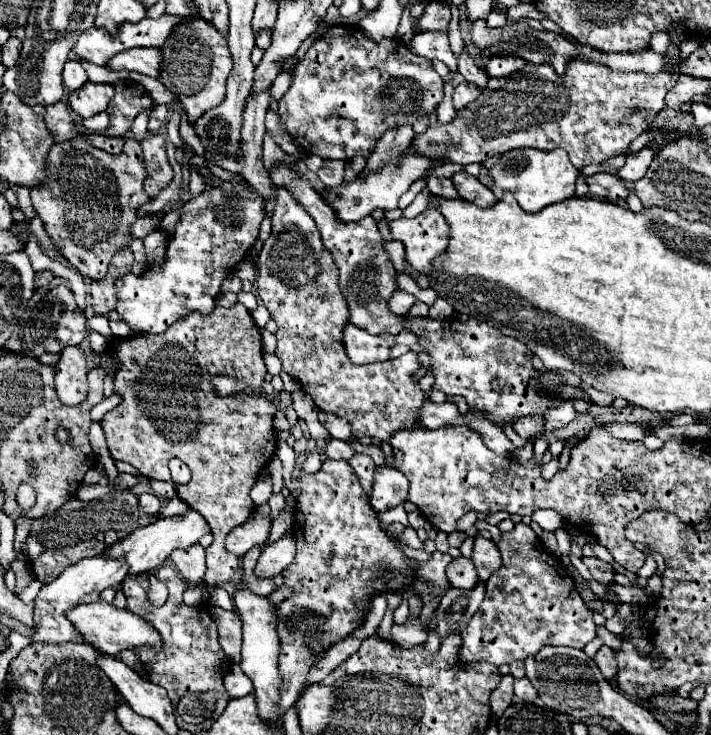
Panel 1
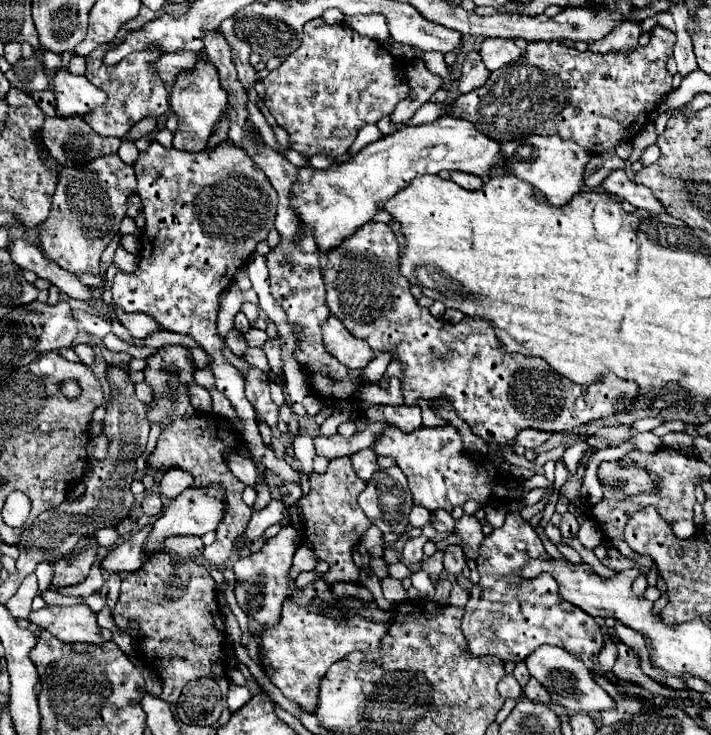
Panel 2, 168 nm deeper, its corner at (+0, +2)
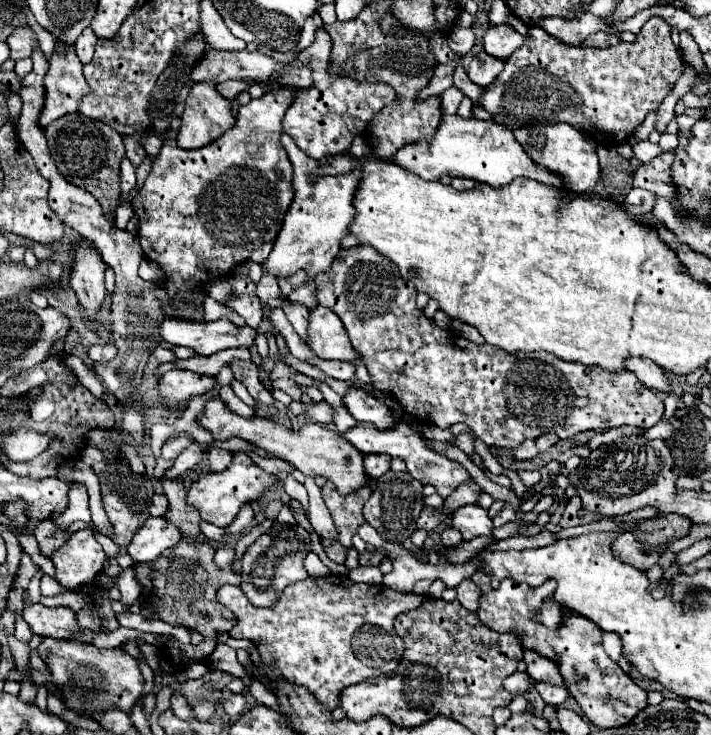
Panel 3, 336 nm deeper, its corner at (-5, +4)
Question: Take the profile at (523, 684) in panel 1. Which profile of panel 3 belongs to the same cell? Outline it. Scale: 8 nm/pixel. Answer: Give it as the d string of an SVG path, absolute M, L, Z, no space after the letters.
M538 682L536 690L548 706L560 706L568 698L568 690L562 690L562 686L550 686L550 684Z

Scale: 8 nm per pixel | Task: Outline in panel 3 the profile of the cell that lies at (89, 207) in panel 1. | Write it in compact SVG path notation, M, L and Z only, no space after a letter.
M82 240L80 246L76 246L76 260L74 260L74 266L72 266L72 274L70 274L70 288L74 288L76 296L78 296L78 302L80 306L84 308L84 314L86 314L86 320L90 324L94 324L98 320L98 310L102 308L104 304L104 298L106 298L106 290L104 290L104 260L102 256L98 254L96 248L90 248L88 246L88 240Z

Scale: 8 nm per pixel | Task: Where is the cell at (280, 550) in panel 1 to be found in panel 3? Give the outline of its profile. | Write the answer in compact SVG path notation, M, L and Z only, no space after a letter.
M274 524L270 532L256 538L256 542L242 556L242 584L240 588L254 606L274 606L282 590L298 580L306 580L304 558L310 548L312 534L298 524Z

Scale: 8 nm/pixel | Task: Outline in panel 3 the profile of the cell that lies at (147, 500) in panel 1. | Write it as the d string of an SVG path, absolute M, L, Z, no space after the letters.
M154 494L152 504L150 504L150 516L164 516L168 508L168 500L164 494Z

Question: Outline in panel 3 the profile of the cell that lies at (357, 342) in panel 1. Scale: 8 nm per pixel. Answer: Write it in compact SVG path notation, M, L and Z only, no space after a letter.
M316 306L314 310L310 310L306 344L322 360L358 360L358 354L354 354L354 348L346 338L346 330L340 318L330 308L324 306Z

